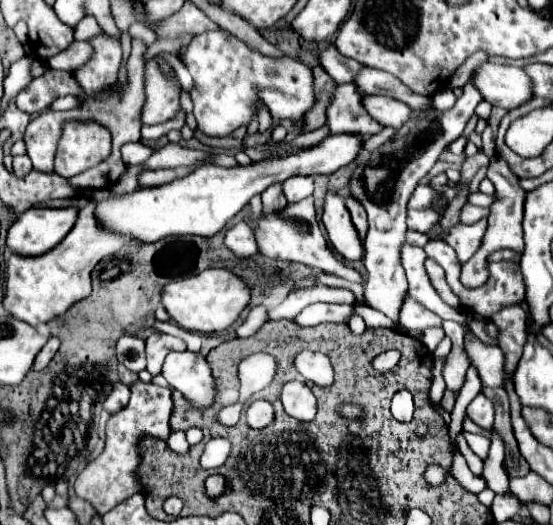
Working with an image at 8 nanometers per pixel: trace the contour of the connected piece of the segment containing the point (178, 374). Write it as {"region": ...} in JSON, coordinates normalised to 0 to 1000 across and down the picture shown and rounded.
{"region":[[[342,667],[306,674],[295,693],[295,716],[316,743],[327,743],[356,781],[371,781],[385,770],[389,728],[363,674]]]}

